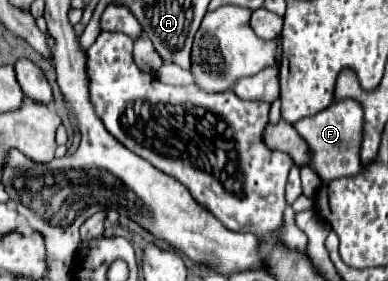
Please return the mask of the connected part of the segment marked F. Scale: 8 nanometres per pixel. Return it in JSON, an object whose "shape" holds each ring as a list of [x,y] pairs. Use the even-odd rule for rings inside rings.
{"shape":[[[353,98],[337,100],[319,116],[311,116],[307,120],[295,122],[297,132],[309,144],[309,160],[305,166],[313,168],[321,180],[333,180],[339,176],[355,176],[361,168],[359,160],[359,146],[363,140],[363,106],[357,104]]]}

